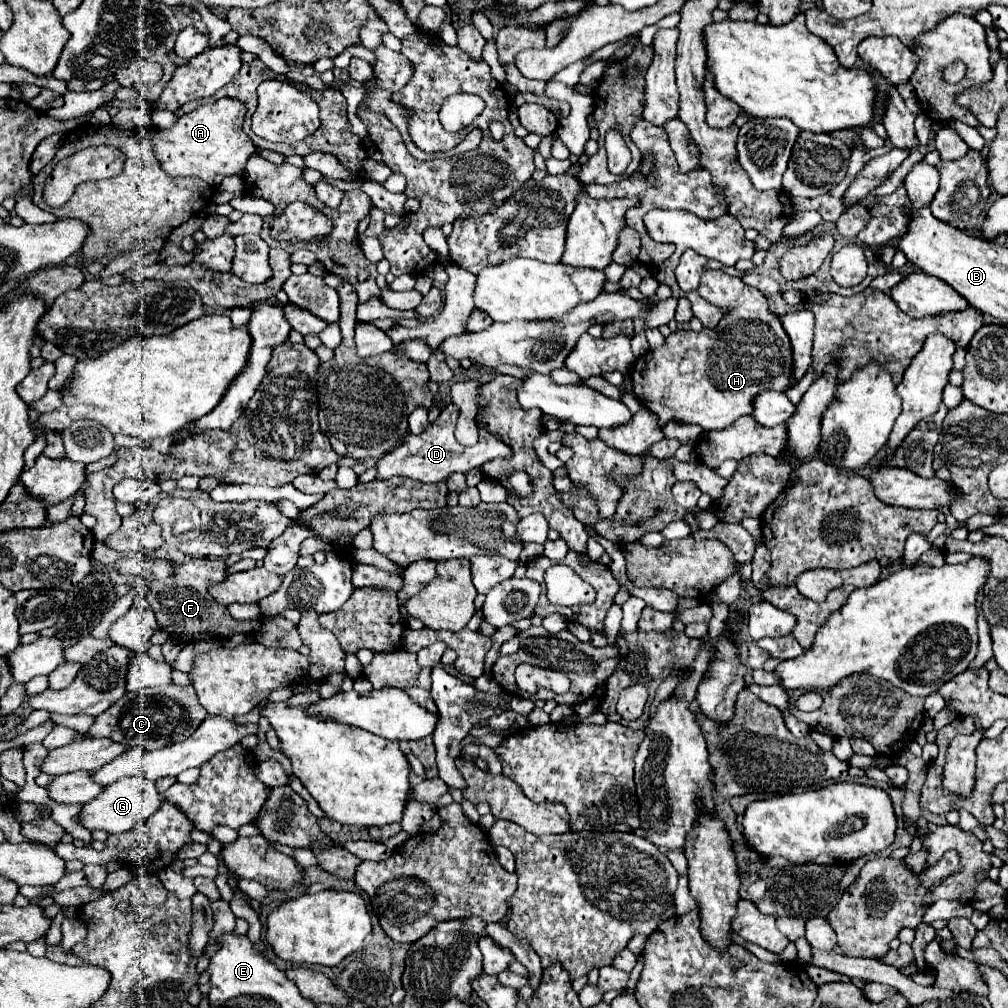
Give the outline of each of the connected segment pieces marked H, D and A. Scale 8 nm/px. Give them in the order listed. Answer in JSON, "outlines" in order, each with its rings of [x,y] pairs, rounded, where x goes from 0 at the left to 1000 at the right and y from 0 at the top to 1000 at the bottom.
{"outlines":[[[[700,268],[698,274],[696,274],[696,280],[694,280],[694,286],[692,286],[692,292],[696,296],[700,296],[702,300],[706,302],[712,302],[720,312],[718,315],[714,317],[714,321],[710,325],[696,325],[694,329],[688,329],[688,327],[671,327],[669,331],[665,331],[659,339],[659,343],[655,345],[645,345],[639,353],[635,353],[627,365],[627,381],[629,381],[629,391],[631,395],[649,411],[653,411],[655,415],[655,423],[659,423],[663,417],[673,417],[673,419],[681,419],[681,421],[692,421],[696,423],[698,427],[718,427],[722,425],[724,421],[728,421],[734,413],[738,411],[744,411],[746,409],[746,395],[750,395],[754,389],[760,389],[760,387],[770,387],[770,389],[782,389],[786,385],[786,341],[782,337],[782,331],[778,329],[778,323],[776,319],[772,317],[772,313],[766,313],[764,306],[762,306],[762,298],[758,292],[752,290],[752,286],[746,286],[742,282],[736,280],[736,276],[732,274],[724,274],[716,268]]],[[[444,401],[438,411],[435,413],[435,417],[431,421],[427,421],[417,433],[405,431],[401,435],[401,438],[391,444],[389,448],[385,448],[383,452],[379,452],[373,458],[375,464],[375,472],[377,476],[383,476],[387,472],[405,472],[423,480],[431,480],[437,476],[442,476],[448,468],[464,468],[472,462],[478,462],[484,456],[490,454],[504,454],[508,452],[508,446],[504,446],[504,442],[500,442],[500,438],[496,438],[492,433],[488,433],[482,425],[475,425],[475,438],[472,442],[458,442],[452,435],[450,435],[450,423],[454,417],[454,407],[452,401]]],[[[220,97],[220,99],[212,101],[212,103],[200,103],[194,109],[183,113],[181,117],[177,117],[177,121],[171,127],[157,129],[155,137],[153,137],[153,151],[155,151],[155,157],[159,159],[159,165],[169,175],[192,175],[192,177],[204,179],[210,185],[218,185],[218,181],[224,175],[238,175],[238,177],[242,177],[244,159],[252,151],[250,139],[240,129],[242,113],[244,113],[242,101],[232,99],[232,97]]]]}

